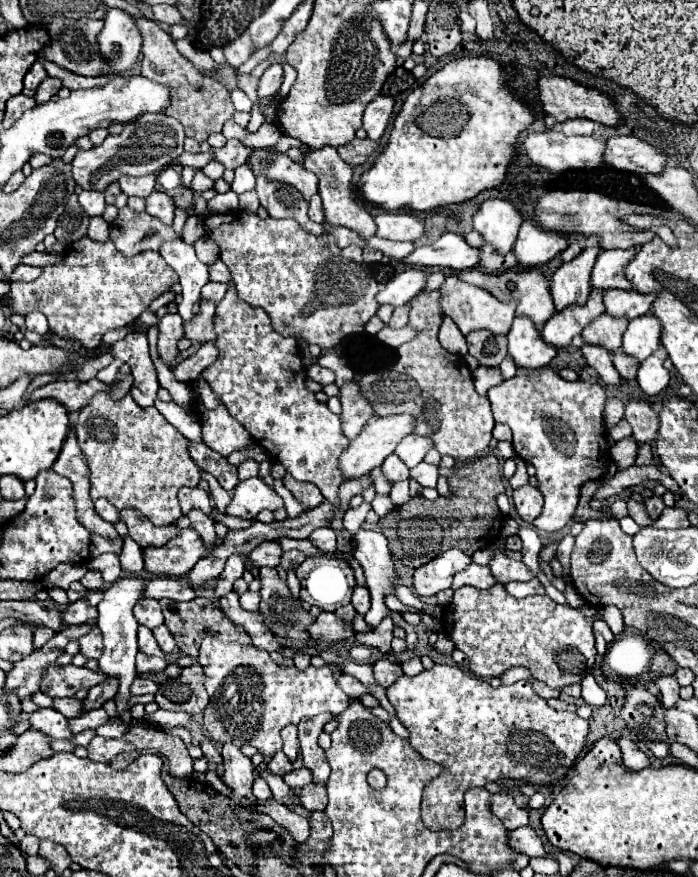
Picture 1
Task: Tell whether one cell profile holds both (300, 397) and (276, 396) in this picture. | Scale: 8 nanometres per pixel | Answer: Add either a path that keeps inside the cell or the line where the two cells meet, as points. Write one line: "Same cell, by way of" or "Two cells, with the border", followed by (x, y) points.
Same cell, by way of (288, 399)

